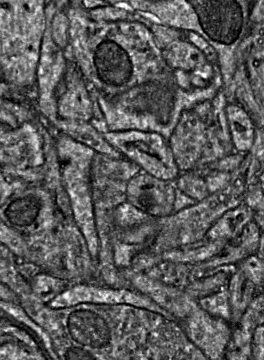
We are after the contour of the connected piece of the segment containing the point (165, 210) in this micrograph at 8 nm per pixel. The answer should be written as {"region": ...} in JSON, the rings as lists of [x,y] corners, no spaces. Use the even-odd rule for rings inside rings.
{"region":[[[142,172],[127,183],[126,201],[153,218],[173,213],[175,186],[171,181],[158,179]]]}

